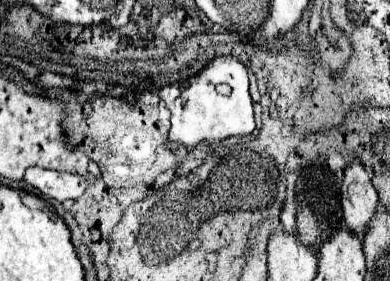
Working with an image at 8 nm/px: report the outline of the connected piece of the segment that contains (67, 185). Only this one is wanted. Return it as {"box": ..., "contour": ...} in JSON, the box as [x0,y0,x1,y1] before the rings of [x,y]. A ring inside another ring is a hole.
{"box":[24,167,86,201],"contour":[[[30,167],[24,175],[24,181],[30,187],[34,187],[38,193],[52,197],[56,201],[78,199],[86,189],[86,183],[80,175],[60,173],[52,169],[40,169],[40,167]]]}

